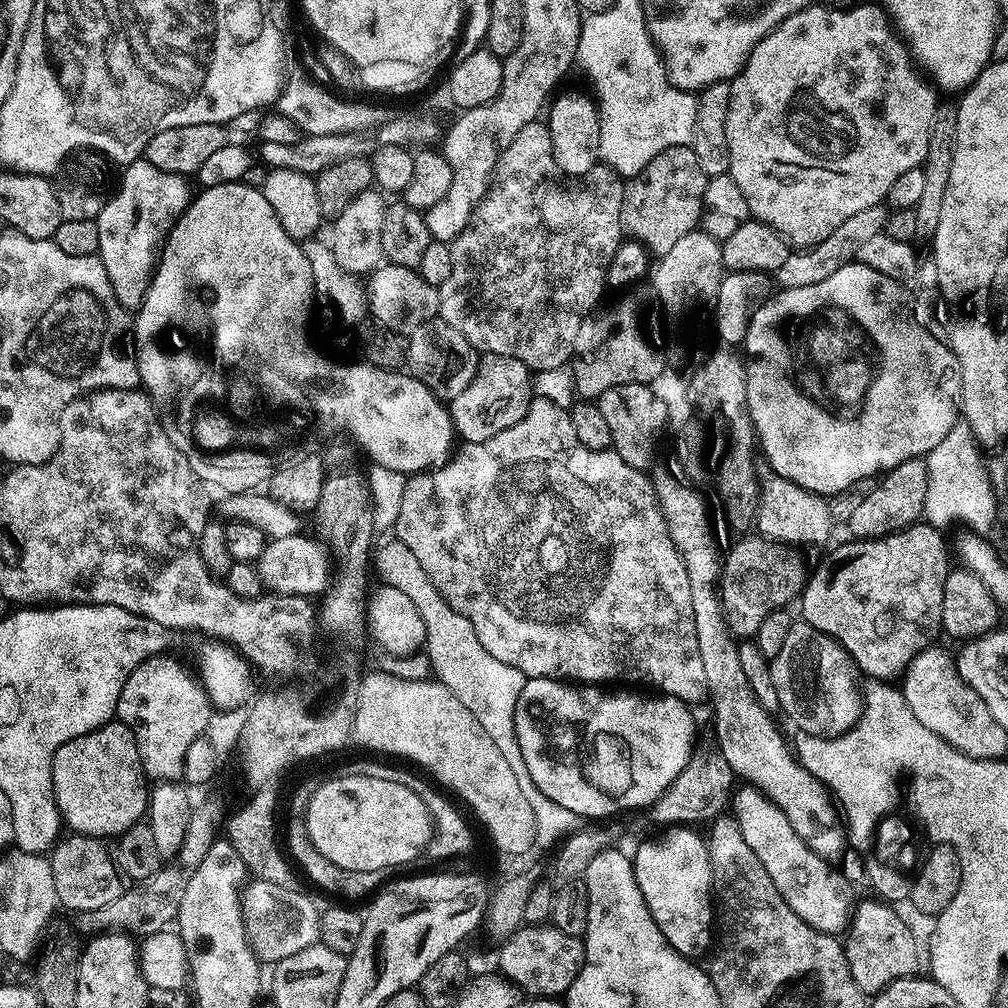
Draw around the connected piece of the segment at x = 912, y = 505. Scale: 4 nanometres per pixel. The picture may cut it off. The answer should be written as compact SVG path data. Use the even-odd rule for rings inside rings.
M923 459L902 462L897 468L883 473L876 488L849 513L846 527L853 532L856 540L877 540L891 532L912 527L924 515L927 481L928 465Z

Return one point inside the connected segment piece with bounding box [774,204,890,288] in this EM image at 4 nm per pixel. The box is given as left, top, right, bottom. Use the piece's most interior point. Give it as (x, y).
(803, 267)

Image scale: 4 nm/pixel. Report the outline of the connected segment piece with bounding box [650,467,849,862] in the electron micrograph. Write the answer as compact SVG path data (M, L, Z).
M653 467L650 479L656 488L656 497L660 500L660 509L664 515L666 526L670 530L670 538L678 550L678 554L684 560L686 566L686 578L690 578L690 602L694 602L694 626L698 634L698 654L702 654L702 666L706 669L706 686L708 696L712 700L712 712L716 715L716 739L714 744L719 749L722 757L729 763L730 770L736 778L745 785L757 788L786 818L790 826L794 826L794 834L814 850L826 861L836 862L843 854L844 848L849 847L846 825L838 811L838 805L831 792L824 787L810 770L806 770L796 759L793 749L784 741L782 733L776 729L772 721L773 713L758 702L754 690L750 690L750 682L738 659L740 649L737 637L733 636L732 629L728 626L728 620L724 617L724 607L720 601L720 569L722 567L722 548L716 545L716 536L712 533L712 524L708 521L708 508L704 500L692 488L679 484L664 468Z

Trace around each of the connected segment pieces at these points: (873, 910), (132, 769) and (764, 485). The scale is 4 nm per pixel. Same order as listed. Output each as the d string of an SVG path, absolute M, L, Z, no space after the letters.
M879 898L864 900L855 905L851 921L843 937L844 957L852 975L852 981L865 997L871 998L890 986L895 980L917 975L916 967L922 964L922 956L916 953L916 936L908 924L895 912L891 903Z
M119 722L103 724L90 734L82 734L66 746L58 746L52 759L52 789L61 821L68 824L73 833L81 836L118 838L130 826L141 823L148 811L150 784L146 779L143 764L139 758L138 742L129 726Z
M764 470L758 476L760 482L760 507L754 521L759 535L767 536L769 540L778 540L781 544L801 546L800 544L820 544L832 532L834 521L828 509L829 501L814 492L807 492L802 486L790 482L771 470Z

